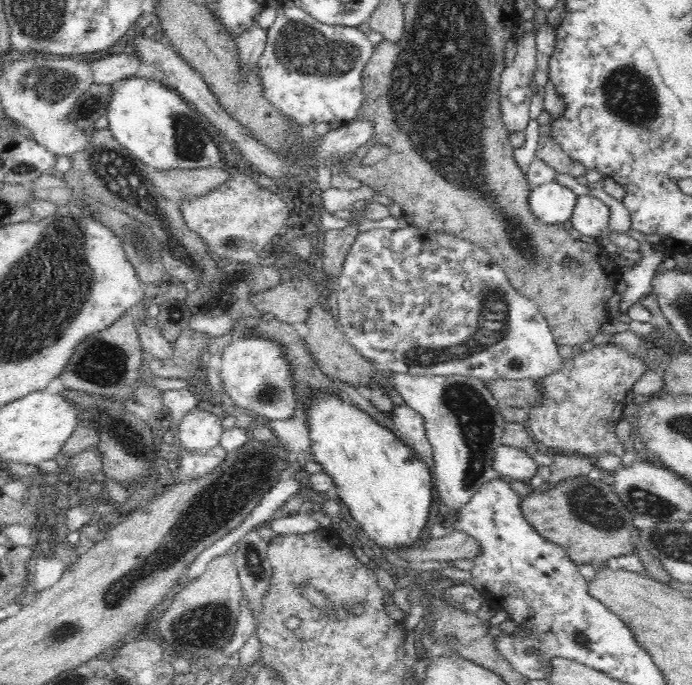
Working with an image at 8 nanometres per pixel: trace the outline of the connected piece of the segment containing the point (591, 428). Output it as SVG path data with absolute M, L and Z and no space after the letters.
M602 344L594 347L577 349L574 356L564 358L562 368L548 376L536 379L542 391L542 404L529 408L529 420L526 423L532 438L536 442L542 442L551 451L558 451L564 455L578 454L592 459L594 462L605 452L616 454L620 458L624 454L624 448L615 434L616 426L622 420L625 399L644 372L649 363L640 357L631 354L624 347L616 344Z

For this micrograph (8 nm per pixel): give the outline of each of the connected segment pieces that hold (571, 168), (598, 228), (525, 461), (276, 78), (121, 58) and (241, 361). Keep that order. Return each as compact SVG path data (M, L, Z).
M546 139L544 145L537 146L535 158L544 161L557 174L568 174L574 178L578 178L578 176L584 176L587 173L587 168L583 164L568 157L563 148L551 139Z
M592 193L579 195L568 225L572 225L584 236L597 238L608 228L610 215L607 204Z
M504 443L494 451L492 466L500 475L510 476L527 483L539 467L526 451Z
M282 6L277 11L275 22L267 29L267 44L256 70L263 95L299 126L319 122L350 123L355 120L366 97L363 95L362 73L374 49L367 33L358 27L323 24L300 8Z
M114 54L92 64L92 78L96 84L115 84L134 76L142 64L138 54Z
M234 338L222 353L220 380L238 411L260 416L268 422L286 420L296 415L298 400L294 395L292 367L281 344L267 338Z

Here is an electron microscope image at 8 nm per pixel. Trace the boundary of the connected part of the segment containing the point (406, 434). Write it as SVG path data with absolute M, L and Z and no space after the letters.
M396 405L390 412L392 431L401 436L424 462L432 464L433 452L431 444L426 439L424 418L408 405Z

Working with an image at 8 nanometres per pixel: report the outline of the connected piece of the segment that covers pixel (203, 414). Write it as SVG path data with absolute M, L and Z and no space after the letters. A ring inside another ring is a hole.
M199 408L190 412L175 429L178 444L196 454L208 454L214 446L220 445L224 432L216 414Z

